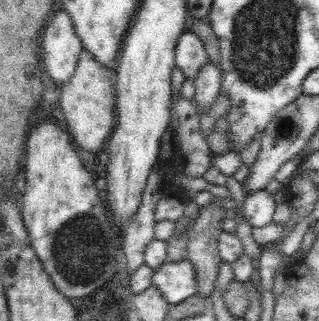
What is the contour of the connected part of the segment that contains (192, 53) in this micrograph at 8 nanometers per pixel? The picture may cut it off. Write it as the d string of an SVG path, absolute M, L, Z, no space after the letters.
M184 31L176 45L175 61L176 67L194 80L199 70L209 62L201 37L193 31Z

